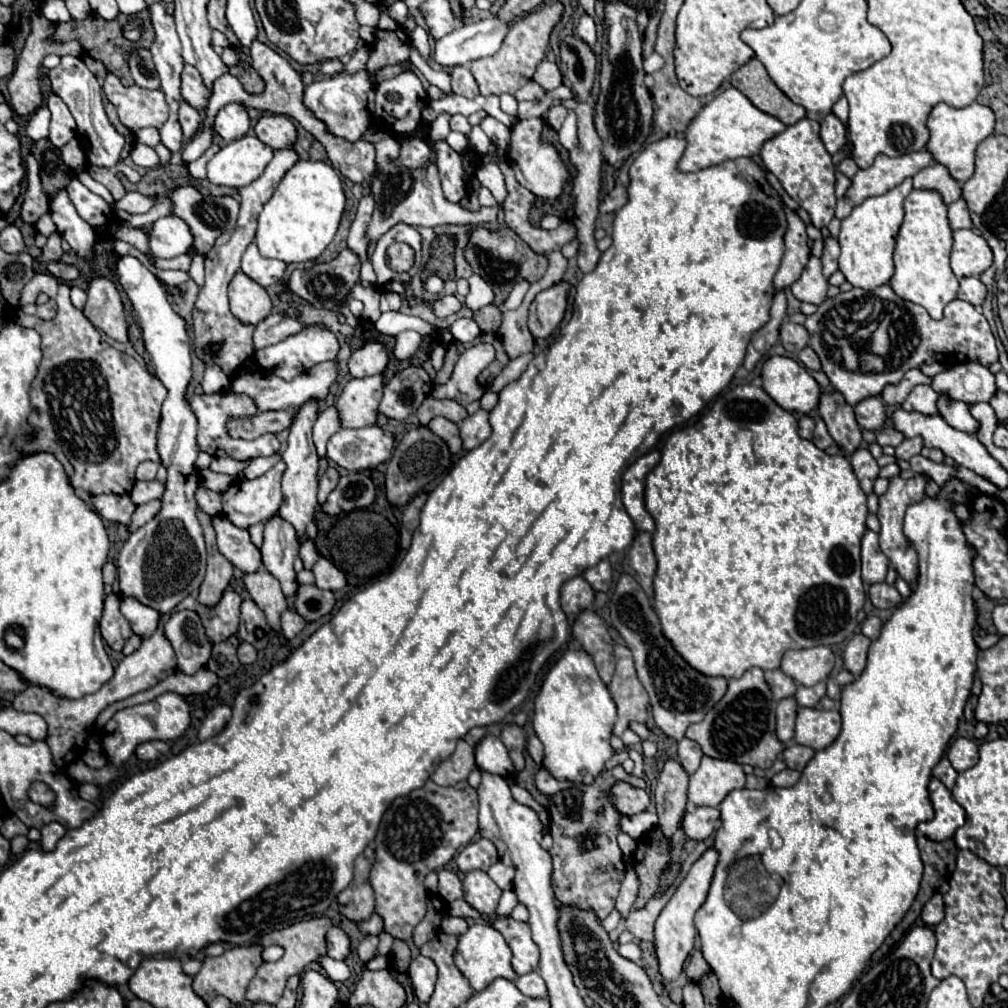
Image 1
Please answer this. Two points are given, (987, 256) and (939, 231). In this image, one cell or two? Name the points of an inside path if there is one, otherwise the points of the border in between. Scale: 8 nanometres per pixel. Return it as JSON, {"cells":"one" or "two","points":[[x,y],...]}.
{"cells":"two","points":[[953,230],[954,243],[952,246],[952,253],[950,256],[950,266],[953,270],[953,273],[959,279]]}

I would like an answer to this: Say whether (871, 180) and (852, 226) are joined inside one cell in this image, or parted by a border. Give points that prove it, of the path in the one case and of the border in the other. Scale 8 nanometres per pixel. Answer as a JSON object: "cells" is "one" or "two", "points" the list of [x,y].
{"cells":"two","points":[[842,220],[848,217],[851,211],[857,205],[863,203],[865,199],[884,195],[887,191],[900,185],[906,178],[912,178]]}

